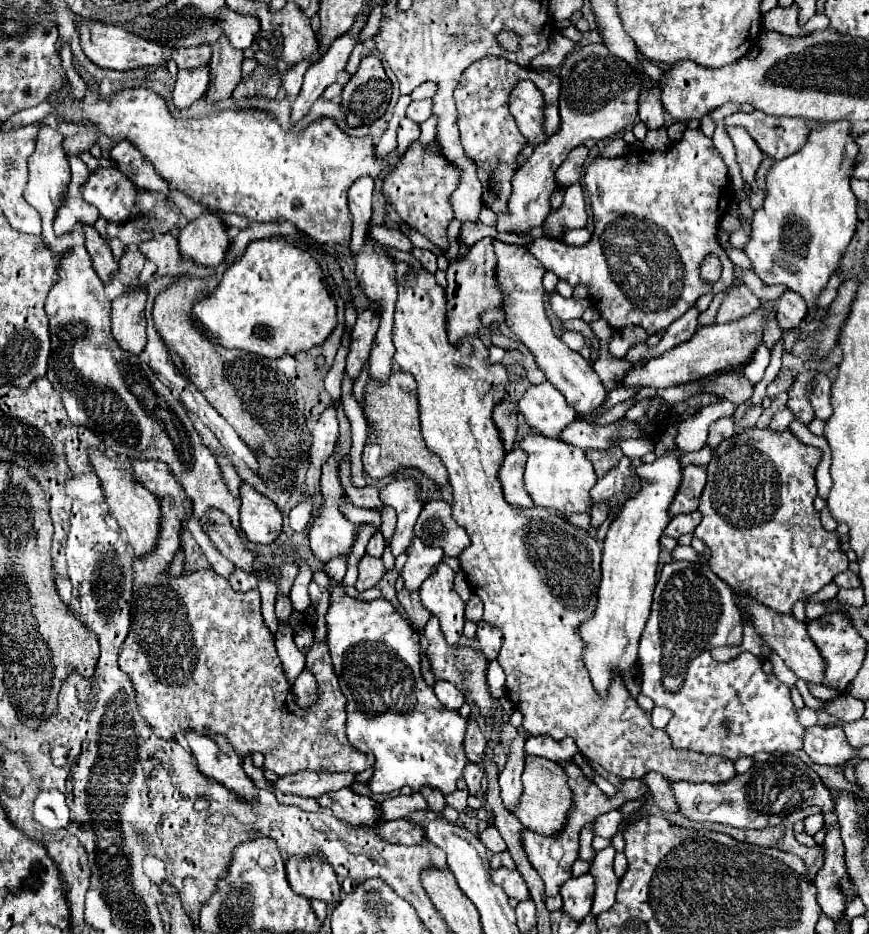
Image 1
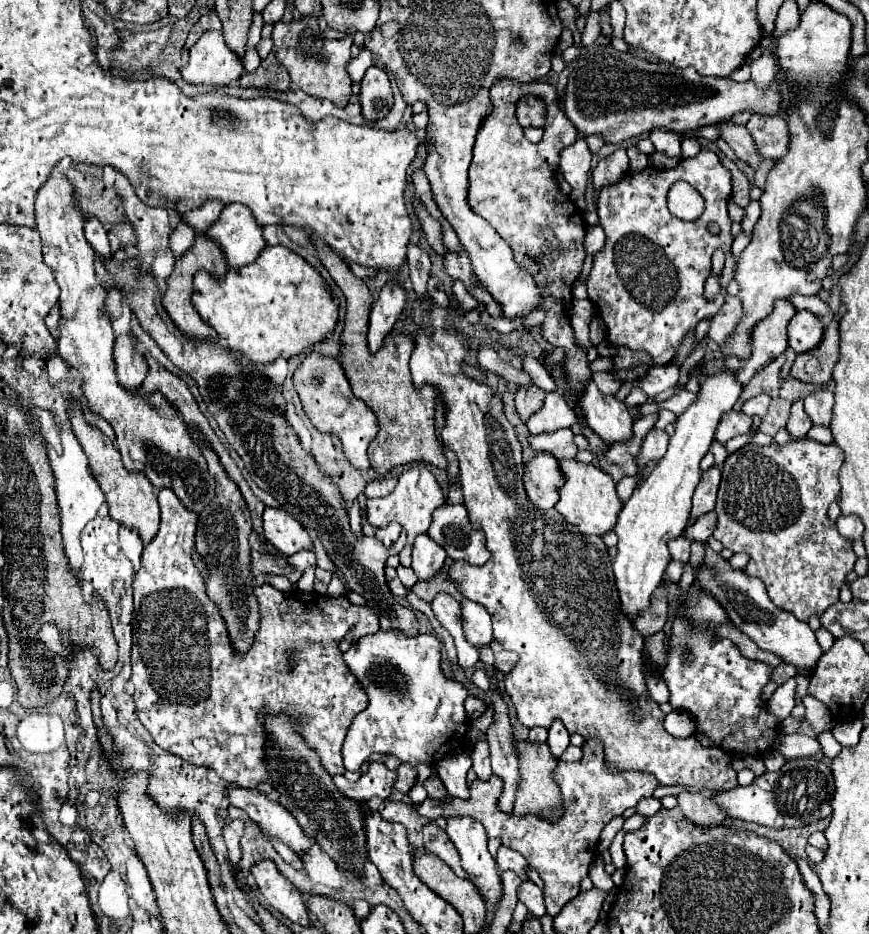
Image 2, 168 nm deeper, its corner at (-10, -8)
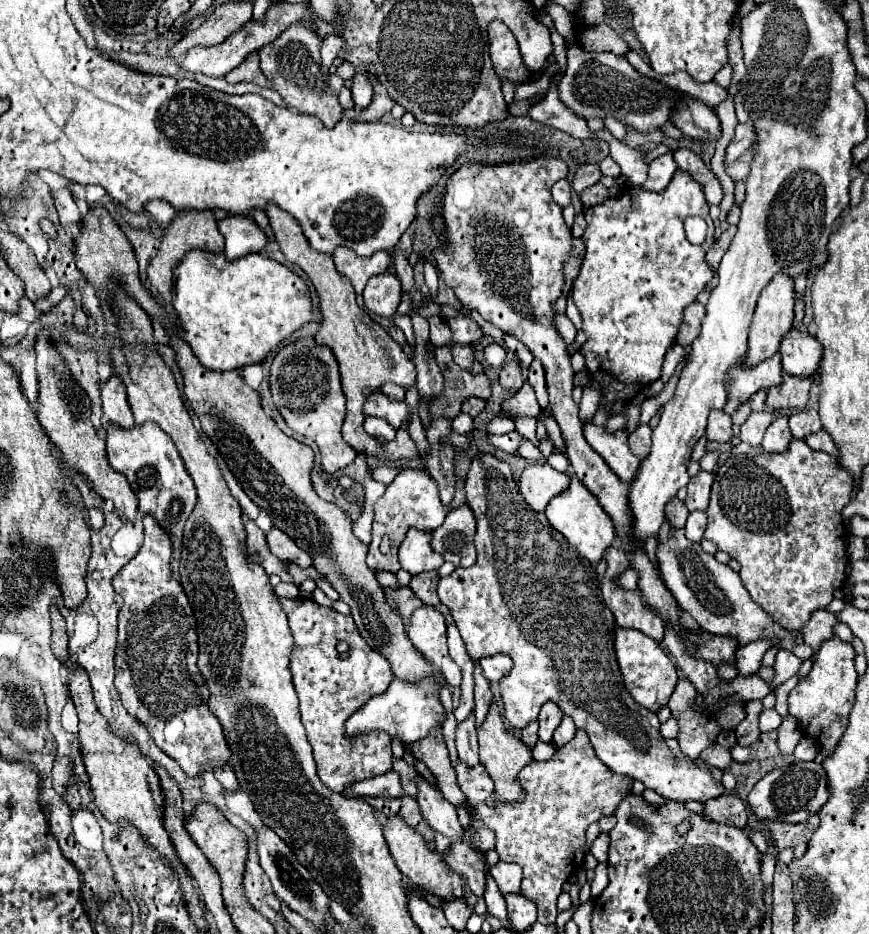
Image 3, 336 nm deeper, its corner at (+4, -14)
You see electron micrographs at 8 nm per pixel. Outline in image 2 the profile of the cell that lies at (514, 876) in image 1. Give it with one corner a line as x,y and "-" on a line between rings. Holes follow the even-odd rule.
526,881
520,885
518,889
518,899
528,907
528,911
536,917
542,917
546,913
546,905
544,905
544,897
542,897
542,889
536,887
532,881

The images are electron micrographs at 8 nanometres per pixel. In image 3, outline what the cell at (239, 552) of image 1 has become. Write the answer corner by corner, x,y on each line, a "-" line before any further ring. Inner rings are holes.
284,563
284,565
286,565
286,571
288,571
288,575
294,579
294,583
296,583
296,585
300,585
300,583
302,583
302,581
306,581
306,579
316,579
316,577
320,577
320,575
316,573
316,569
314,569
314,567
302,569
302,567
294,565
294,563

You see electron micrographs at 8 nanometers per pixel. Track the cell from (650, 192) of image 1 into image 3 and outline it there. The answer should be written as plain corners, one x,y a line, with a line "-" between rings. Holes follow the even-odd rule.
678,169
668,187
660,193
628,185
622,189
622,197
608,199
584,211
586,255
574,279
572,297
582,315
582,331
588,337
580,351
586,357
590,377
604,389
600,405
606,407
608,413
614,399
628,401
644,385
660,377
664,355
676,343
684,309
696,301
698,293
714,277
714,269
704,261
706,251
714,245
714,223
708,215
708,207
700,183
694,181
688,171
-
692,215
700,215
708,223
708,237
702,245
692,245
684,235
684,219

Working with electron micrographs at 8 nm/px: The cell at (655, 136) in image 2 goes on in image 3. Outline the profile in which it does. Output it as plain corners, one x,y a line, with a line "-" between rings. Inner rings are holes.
666,153
666,155
660,155
656,157
652,163
650,163
650,169
648,169
648,181
642,185
644,189
650,189
650,191
664,191
664,187
670,183
674,171
676,171
676,163
672,159
672,153

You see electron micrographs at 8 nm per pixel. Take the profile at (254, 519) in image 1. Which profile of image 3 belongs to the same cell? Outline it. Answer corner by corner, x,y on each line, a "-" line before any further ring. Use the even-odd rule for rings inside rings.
270,527
270,531
266,533
266,543
272,551
272,555
276,555
280,561
290,561
296,563
300,567
310,567
312,559
306,551
302,551
286,533
282,533
278,527

